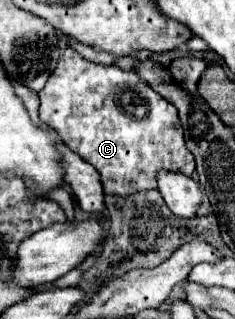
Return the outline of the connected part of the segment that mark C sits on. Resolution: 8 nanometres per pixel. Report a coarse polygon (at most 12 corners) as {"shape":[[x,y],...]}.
{"shape":[[68,48],[40,120],[106,194],[192,176],[176,108]]}

